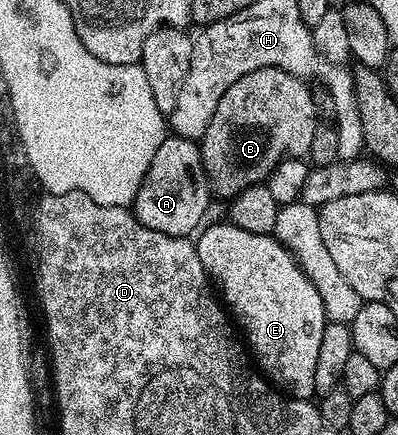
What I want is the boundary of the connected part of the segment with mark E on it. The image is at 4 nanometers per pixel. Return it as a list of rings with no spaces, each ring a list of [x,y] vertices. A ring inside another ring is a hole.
[[[230,223],[209,225],[198,234],[195,250],[208,278],[221,294],[222,304],[229,310],[234,324],[241,333],[243,328],[246,348],[258,372],[286,396],[296,397],[298,401],[311,401],[316,396],[315,376],[317,354],[321,352],[321,335],[325,335],[325,327],[329,324],[327,308],[321,295],[317,295],[317,287],[313,287],[303,268],[295,262],[294,255],[272,234],[253,235],[253,231],[241,231],[241,227]]]

